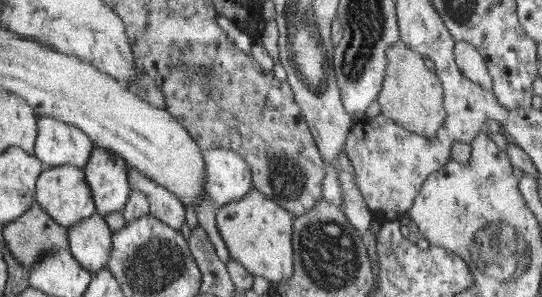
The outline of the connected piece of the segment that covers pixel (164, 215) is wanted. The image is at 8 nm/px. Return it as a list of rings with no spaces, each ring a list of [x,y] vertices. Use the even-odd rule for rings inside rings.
[[[129,163],[128,174],[130,174],[130,184],[133,189],[148,195],[151,213],[167,226],[174,227],[178,231],[182,230],[182,226],[186,224],[186,207],[182,200],[162,184],[138,172],[138,168],[134,168]]]

